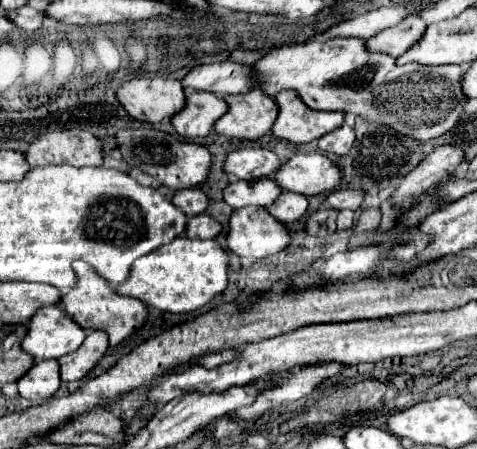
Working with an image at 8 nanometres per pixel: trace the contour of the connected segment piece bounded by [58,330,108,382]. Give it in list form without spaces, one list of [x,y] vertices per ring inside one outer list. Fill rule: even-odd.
[[[104,330],[88,332],[78,350],[74,350],[72,354],[64,354],[64,358],[58,358],[62,382],[80,380],[88,370],[96,366],[96,362],[104,356],[106,348],[108,348],[108,334],[104,334]]]

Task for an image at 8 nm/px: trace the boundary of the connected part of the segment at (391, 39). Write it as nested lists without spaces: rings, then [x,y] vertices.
[[[410,14],[396,26],[368,38],[368,48],[398,58],[400,54],[406,54],[424,36],[424,30],[426,22],[418,14]]]

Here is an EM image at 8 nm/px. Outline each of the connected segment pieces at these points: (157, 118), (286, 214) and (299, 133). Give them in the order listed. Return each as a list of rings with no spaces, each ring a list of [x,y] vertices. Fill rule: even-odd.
[[[132,78],[116,92],[126,112],[140,122],[162,122],[176,116],[186,106],[184,88],[178,80]]]
[[[282,190],[280,198],[276,198],[276,202],[272,206],[268,206],[266,210],[274,218],[280,218],[280,222],[292,224],[292,222],[300,220],[306,214],[306,208],[308,208],[308,198],[306,196]]]
[[[294,90],[278,92],[276,104],[280,106],[280,114],[272,126],[272,132],[274,136],[292,144],[308,144],[318,140],[324,134],[340,128],[346,118],[342,112],[316,112],[304,106]]]

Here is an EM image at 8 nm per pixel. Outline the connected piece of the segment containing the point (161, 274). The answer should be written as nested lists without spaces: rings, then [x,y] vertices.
[[[184,236],[168,246],[160,246],[152,254],[138,258],[132,264],[128,282],[116,286],[122,296],[142,300],[146,306],[162,312],[190,312],[208,304],[228,284],[228,254],[214,240],[188,240]]]

